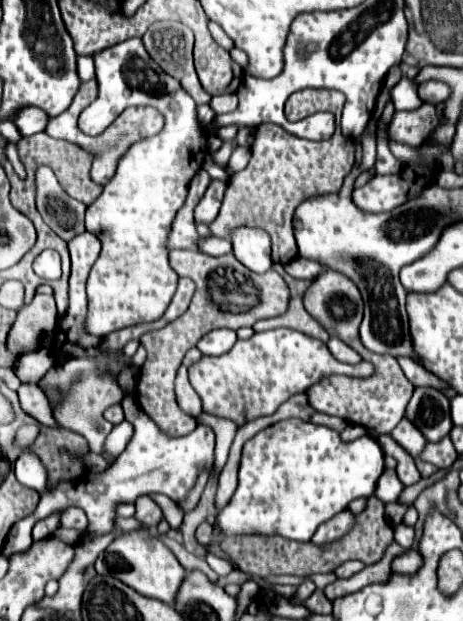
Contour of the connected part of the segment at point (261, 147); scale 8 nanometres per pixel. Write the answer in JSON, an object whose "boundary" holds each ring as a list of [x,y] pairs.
{"boundary":[[[327,91],[327,111],[337,119],[337,129],[331,139],[325,141],[307,141],[287,133],[279,125],[259,125],[251,145],[249,165],[231,175],[227,183],[225,197],[217,219],[209,225],[215,237],[229,237],[237,227],[259,227],[269,233],[273,245],[273,261],[289,263],[297,257],[297,243],[293,237],[293,211],[305,199],[315,195],[337,193],[343,187],[343,179],[337,177],[337,167],[341,167],[341,131],[339,115],[343,109],[343,95],[339,91]]]}

